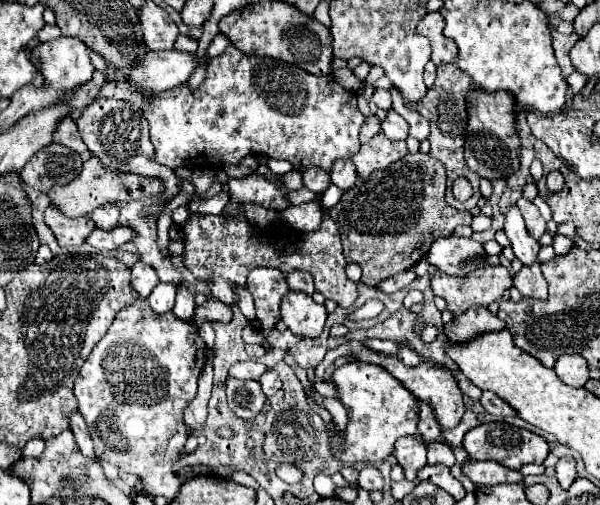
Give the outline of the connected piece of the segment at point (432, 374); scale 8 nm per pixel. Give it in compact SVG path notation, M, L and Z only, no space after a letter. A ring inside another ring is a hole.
M347 341L347 343L335 347L333 351L327 351L327 355L325 355L325 359L321 363L325 363L329 367L337 357L349 355L349 353L357 361L383 365L397 381L403 383L403 387L407 391L411 391L417 399L427 401L431 405L431 409L435 413L435 419L437 419L437 423L439 423L441 429L453 429L453 427L459 425L459 421L461 421L461 417L465 413L465 405L463 405L463 395L461 395L461 391L459 391L459 387L457 387L457 383L455 383L455 379L453 379L453 375L449 371L439 369L439 367L427 363L427 361L421 361L417 367L405 367L397 357L370 350L363 347L363 343L359 341Z

